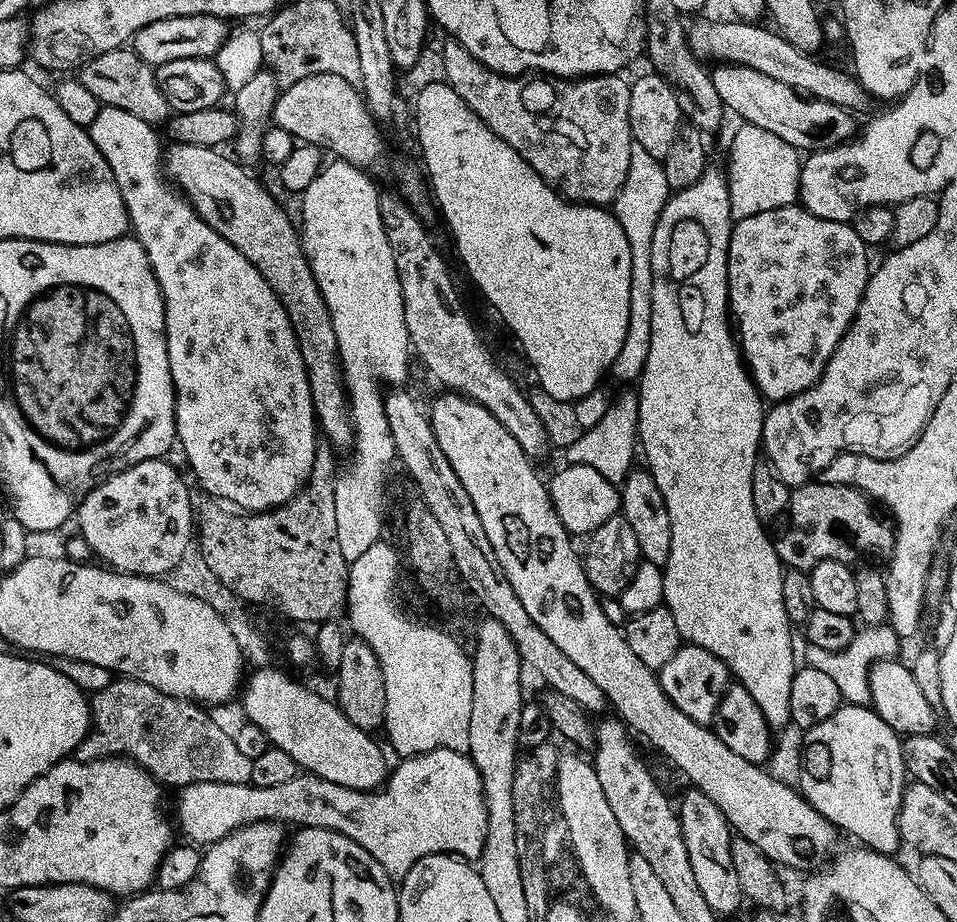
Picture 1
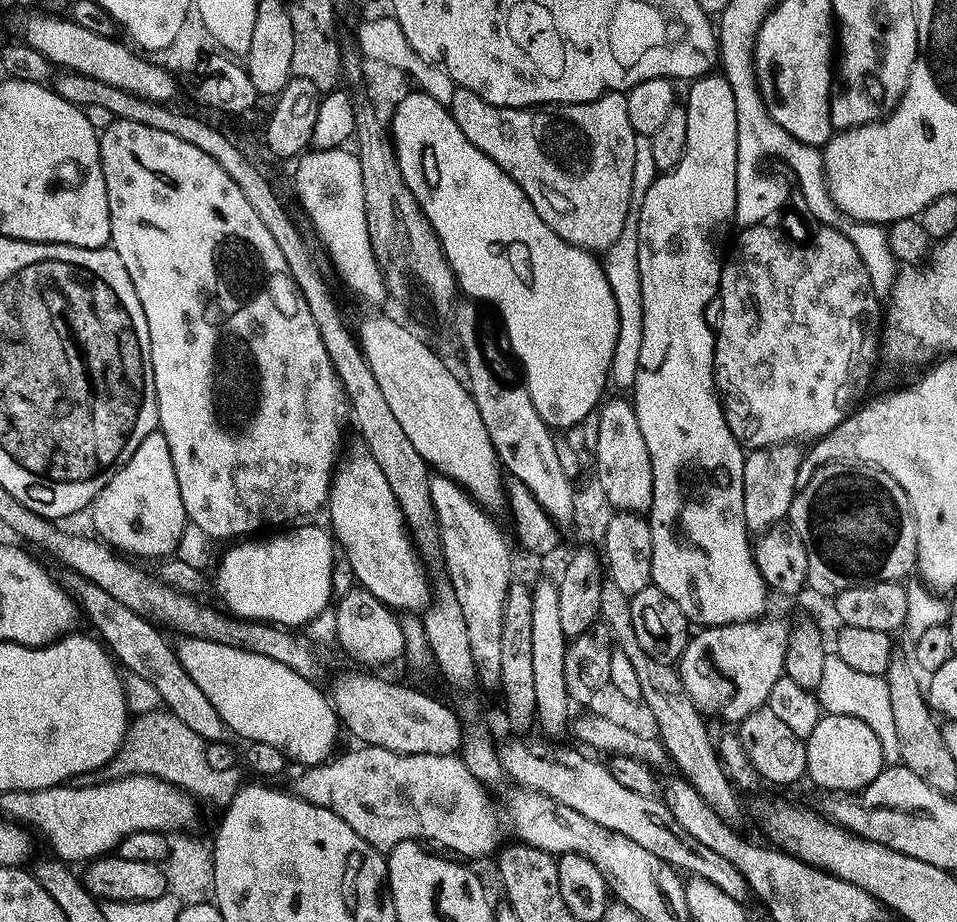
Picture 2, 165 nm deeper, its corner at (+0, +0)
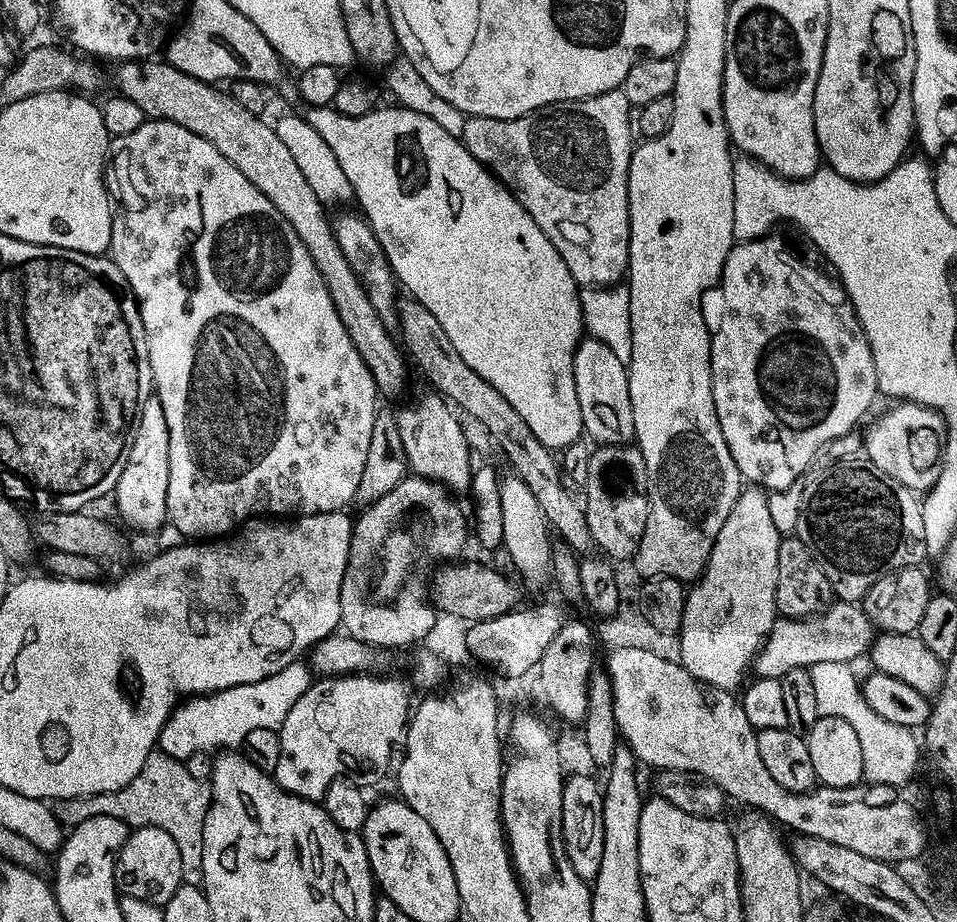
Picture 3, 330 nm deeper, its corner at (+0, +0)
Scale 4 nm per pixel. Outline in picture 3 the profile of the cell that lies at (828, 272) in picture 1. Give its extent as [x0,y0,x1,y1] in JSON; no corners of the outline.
[712,234,878,492]

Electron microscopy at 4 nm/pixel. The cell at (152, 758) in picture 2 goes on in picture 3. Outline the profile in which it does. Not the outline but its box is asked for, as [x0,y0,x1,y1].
[54,750,212,885]

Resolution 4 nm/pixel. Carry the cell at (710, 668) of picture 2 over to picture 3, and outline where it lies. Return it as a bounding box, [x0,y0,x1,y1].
[754,602,874,677]

